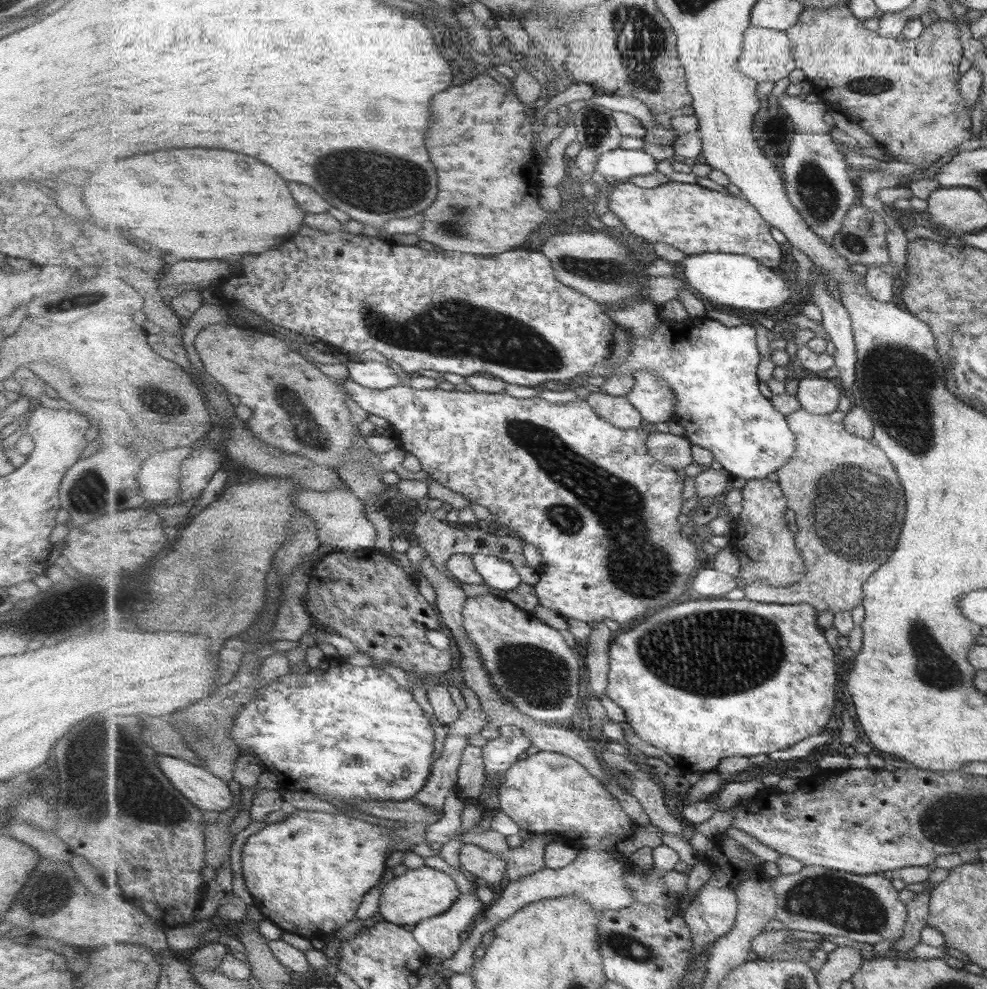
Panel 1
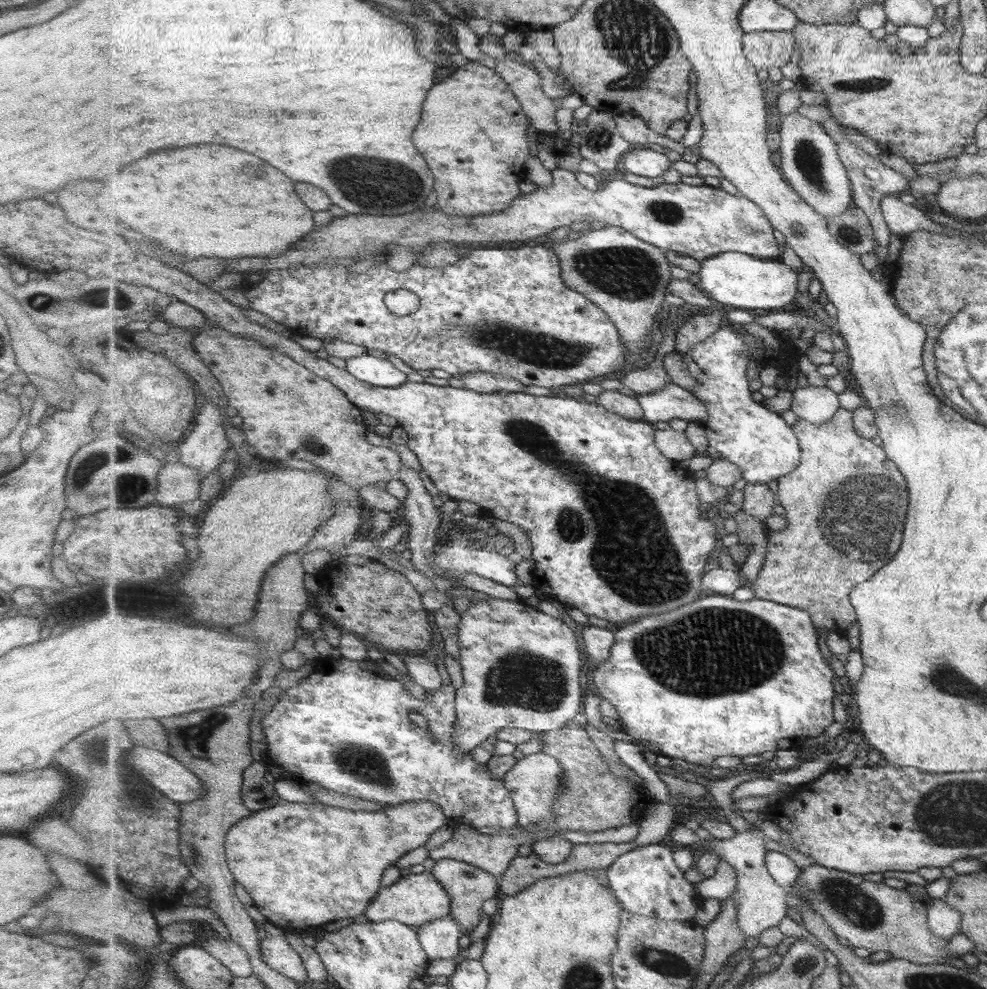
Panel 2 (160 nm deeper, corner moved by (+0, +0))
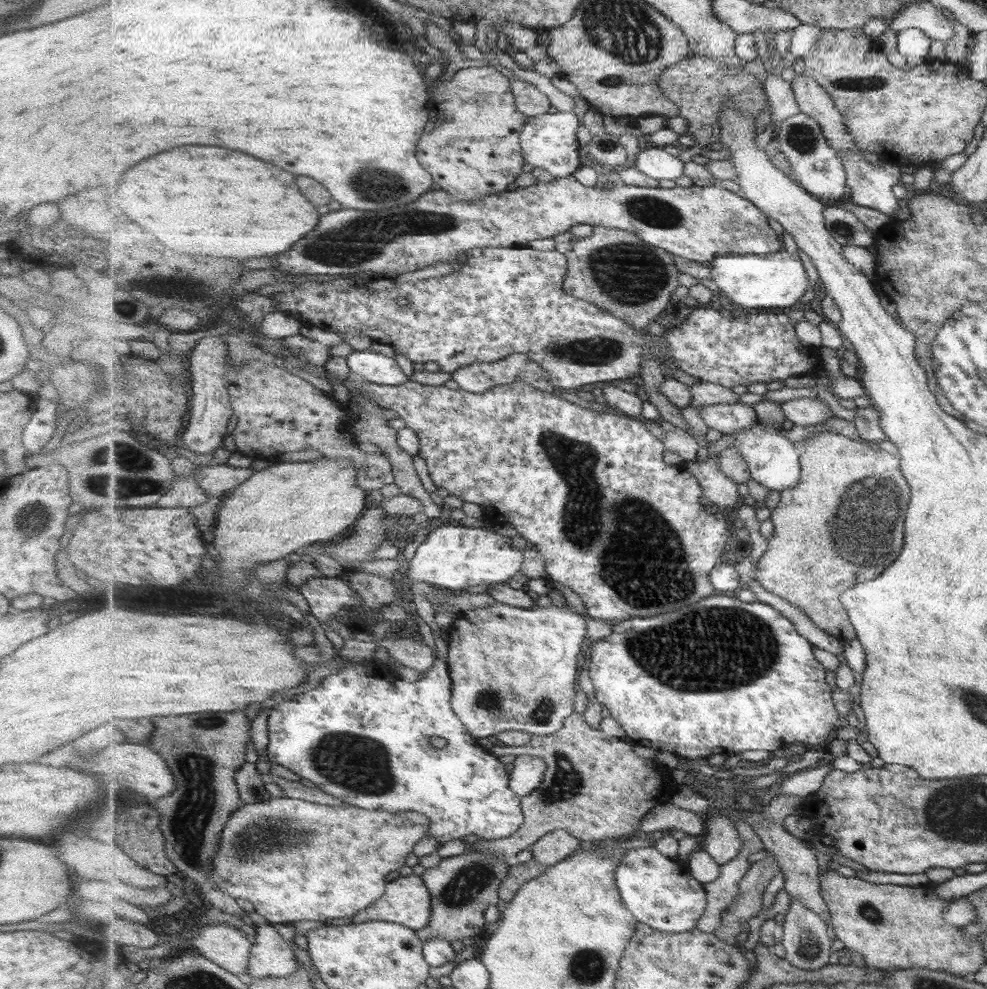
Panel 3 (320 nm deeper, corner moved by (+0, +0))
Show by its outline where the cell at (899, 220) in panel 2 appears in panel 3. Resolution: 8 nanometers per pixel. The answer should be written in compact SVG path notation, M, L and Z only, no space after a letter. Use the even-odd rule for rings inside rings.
M838 152L847 171L847 187L851 189L851 201L857 206L873 208L891 217L899 208L899 199L893 194L893 186L900 185L904 169L885 163L875 166L865 160L862 152Z

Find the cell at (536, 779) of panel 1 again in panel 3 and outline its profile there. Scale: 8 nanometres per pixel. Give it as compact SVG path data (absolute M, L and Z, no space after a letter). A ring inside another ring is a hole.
M521 755L515 758L510 775L510 787L520 797L530 795L542 783L547 763L543 758Z

